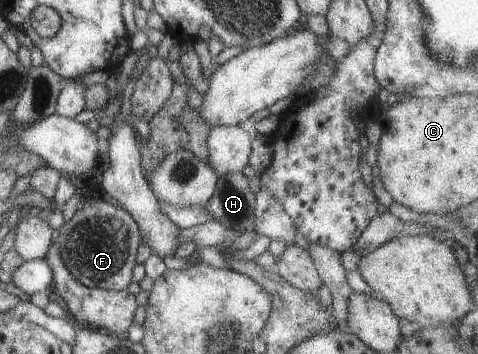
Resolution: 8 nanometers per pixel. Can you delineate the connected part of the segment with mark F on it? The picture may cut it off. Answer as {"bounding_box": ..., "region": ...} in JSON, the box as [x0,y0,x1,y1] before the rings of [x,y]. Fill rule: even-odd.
{"bounding_box":[56,198,141,290],"region":[[[89,198],[58,231],[56,246],[61,262],[79,283],[100,290],[126,289],[141,241],[138,225],[124,209],[99,198]]]}

